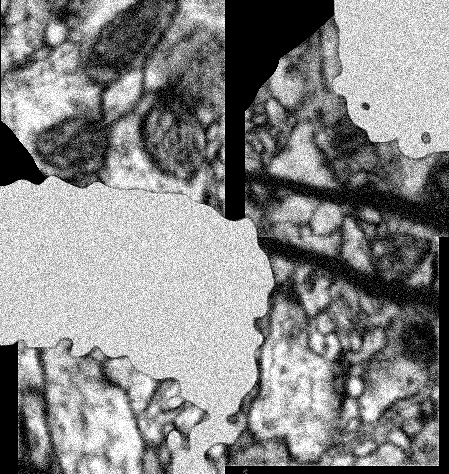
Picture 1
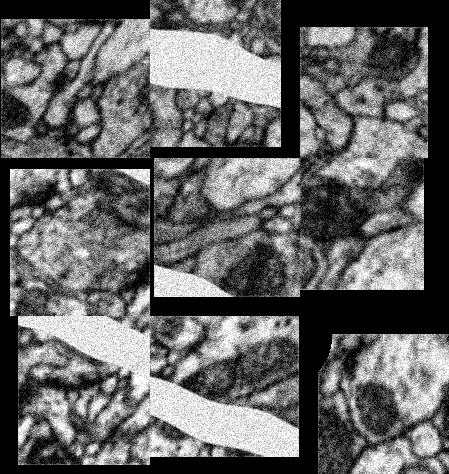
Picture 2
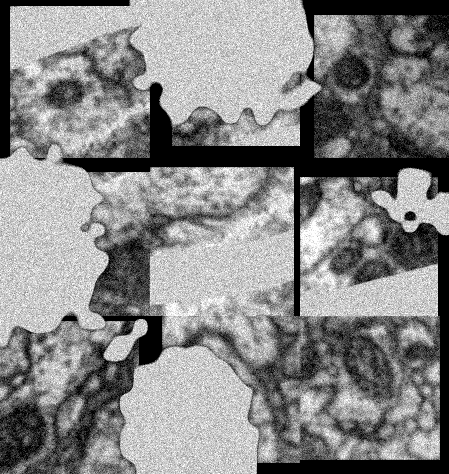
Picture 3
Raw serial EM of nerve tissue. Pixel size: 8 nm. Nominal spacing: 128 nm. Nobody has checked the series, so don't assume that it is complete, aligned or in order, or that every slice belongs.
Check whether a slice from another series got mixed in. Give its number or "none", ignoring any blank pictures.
3

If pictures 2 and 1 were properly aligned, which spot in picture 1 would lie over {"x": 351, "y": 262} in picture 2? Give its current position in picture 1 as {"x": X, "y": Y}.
{"x": 54, "y": 439}

